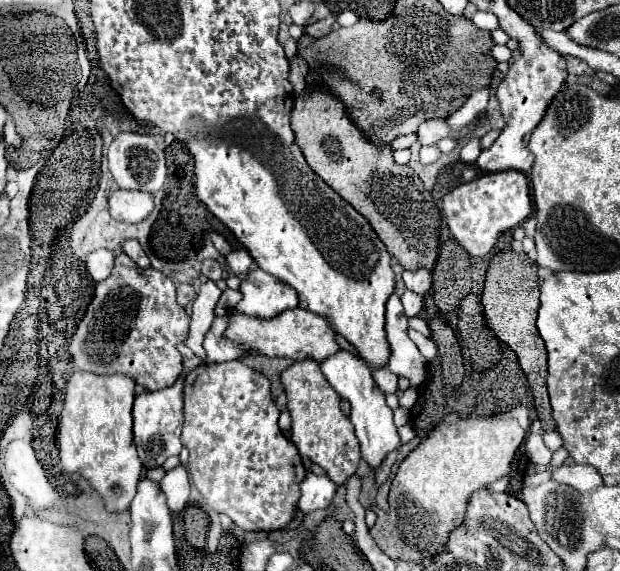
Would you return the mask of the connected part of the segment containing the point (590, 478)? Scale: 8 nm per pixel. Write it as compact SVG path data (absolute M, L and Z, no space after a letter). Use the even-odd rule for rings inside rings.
M578 463L556 467L554 469L554 479L564 483L564 485L572 485L582 495L588 495L588 493L596 491L602 485L602 477L594 467L578 465Z

